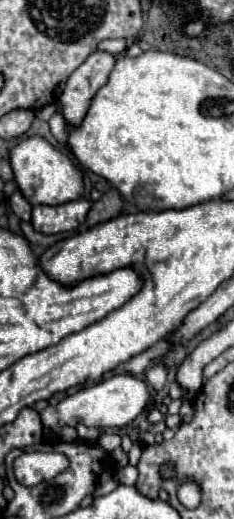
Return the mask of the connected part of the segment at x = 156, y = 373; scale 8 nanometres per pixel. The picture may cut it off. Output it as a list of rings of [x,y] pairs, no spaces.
[[[161,363],[150,367],[146,372],[146,380],[155,392],[161,390],[167,381],[167,371],[164,365]]]

